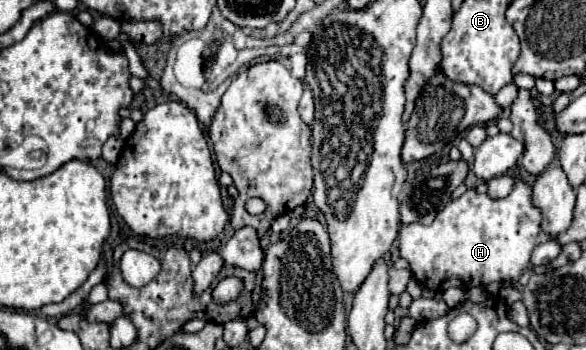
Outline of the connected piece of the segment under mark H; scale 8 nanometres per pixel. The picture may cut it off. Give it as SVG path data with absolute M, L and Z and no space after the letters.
M515 178L515 186L505 198L491 198L469 188L463 196L451 200L431 226L407 224L399 230L399 254L411 264L411 272L425 288L485 288L489 282L519 280L529 268L529 256L535 246L549 240L541 228L543 214L533 204L531 186Z

